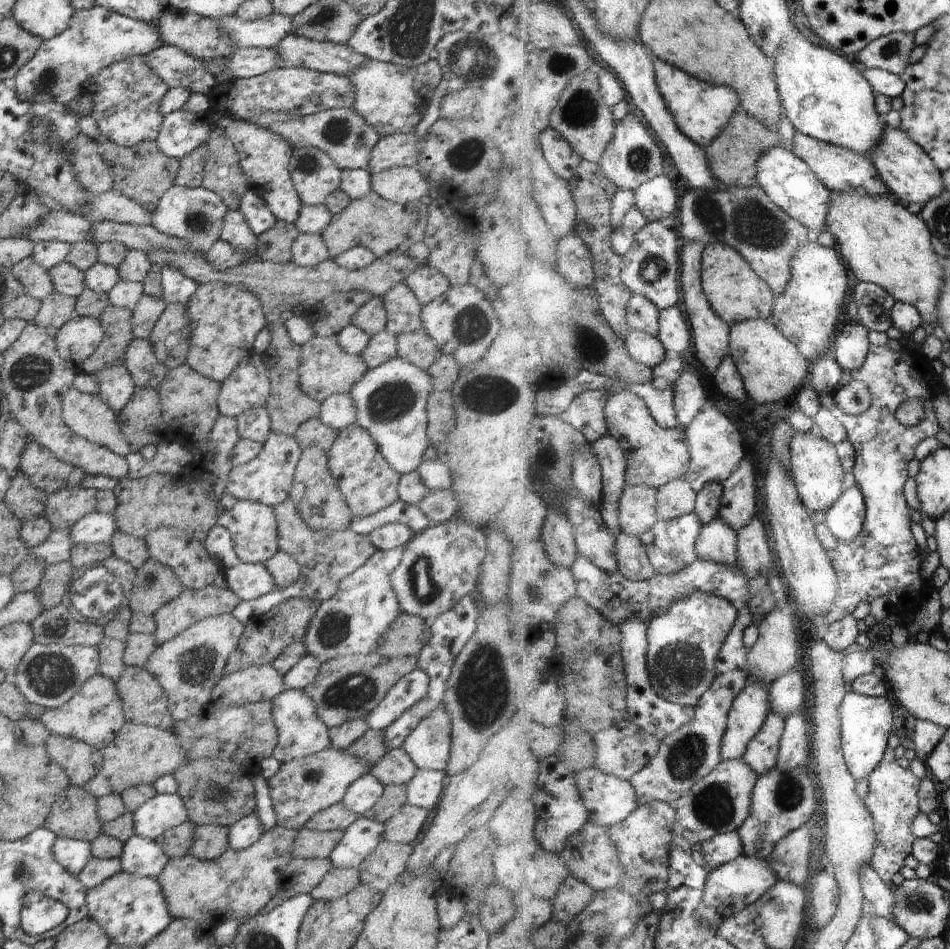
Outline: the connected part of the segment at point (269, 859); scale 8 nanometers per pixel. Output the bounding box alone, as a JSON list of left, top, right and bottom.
[156,825,297,924]

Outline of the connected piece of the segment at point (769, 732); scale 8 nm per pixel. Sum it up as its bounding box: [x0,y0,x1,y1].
[745,710,787,776]

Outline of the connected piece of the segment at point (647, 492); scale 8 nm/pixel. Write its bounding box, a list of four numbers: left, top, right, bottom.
[620,484,659,537]

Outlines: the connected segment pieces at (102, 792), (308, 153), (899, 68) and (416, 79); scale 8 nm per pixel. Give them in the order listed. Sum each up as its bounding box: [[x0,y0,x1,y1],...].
[[82,722,189,797],[288,148,341,205],[859,32,916,75],[347,56,442,137]]

